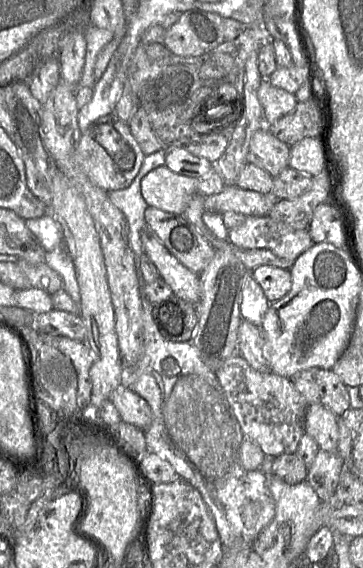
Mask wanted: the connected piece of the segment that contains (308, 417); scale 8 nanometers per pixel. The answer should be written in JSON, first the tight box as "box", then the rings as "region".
{"box":[305,404,338,452],"region":[[[310,404],[305,413],[305,432],[312,436],[319,448],[335,452],[338,447],[338,416],[321,404]]]}

